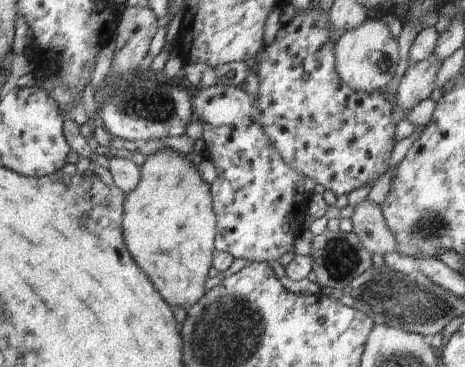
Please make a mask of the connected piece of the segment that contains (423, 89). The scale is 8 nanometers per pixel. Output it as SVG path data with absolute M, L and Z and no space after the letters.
M432 53L429 58L409 64L397 88L394 102L410 111L417 103L429 98L437 88L436 78L441 61Z

